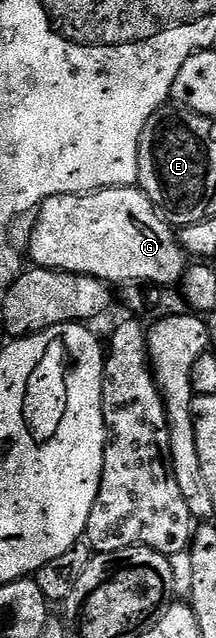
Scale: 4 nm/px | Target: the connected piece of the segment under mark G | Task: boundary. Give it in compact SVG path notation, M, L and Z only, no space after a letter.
M139 186L135 187L107 187L105 191L94 191L91 195L55 195L46 200L46 202L40 204L38 210L35 212L34 220L36 219L36 224L32 227L32 232L28 235L28 251L26 247L26 255L28 255L33 260L31 261L37 267L45 267L51 271L65 271L66 273L74 273L75 275L93 275L96 279L102 279L105 283L109 285L115 285L115 283L120 283L119 285L176 285L181 282L184 278L184 272L186 270L186 256L184 254L184 248L181 247L177 232L173 230L169 224L165 223L163 219L160 218L160 212L152 206L152 202L148 200L148 195L141 191Z

